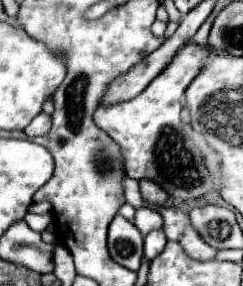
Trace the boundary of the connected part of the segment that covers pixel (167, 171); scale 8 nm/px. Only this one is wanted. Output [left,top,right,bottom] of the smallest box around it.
[94,44,214,200]

